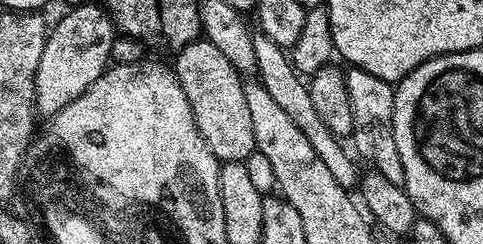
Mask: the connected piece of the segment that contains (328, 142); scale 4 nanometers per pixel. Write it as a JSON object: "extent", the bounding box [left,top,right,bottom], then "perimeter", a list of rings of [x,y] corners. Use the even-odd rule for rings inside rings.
{"extent":[252,31,360,191],"perimeter":[[[260,31],[255,32],[252,39],[257,63],[256,75],[262,86],[272,96],[272,99],[287,112],[288,117],[292,119],[292,123],[300,128],[308,143],[315,149],[316,155],[327,164],[328,171],[336,179],[336,183],[340,183],[340,187],[344,187],[347,191],[353,190],[353,185],[355,188],[360,181],[359,162],[351,156],[348,149],[348,154],[346,154],[346,149],[342,146],[345,144],[339,138],[334,137],[328,131],[328,127],[316,115],[316,109],[312,104],[310,88],[305,83],[305,80],[295,72],[294,66],[290,62],[289,54]]]}

